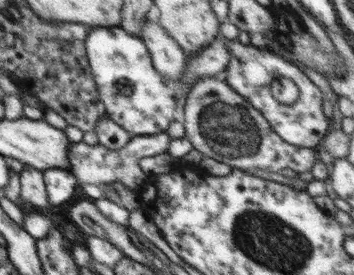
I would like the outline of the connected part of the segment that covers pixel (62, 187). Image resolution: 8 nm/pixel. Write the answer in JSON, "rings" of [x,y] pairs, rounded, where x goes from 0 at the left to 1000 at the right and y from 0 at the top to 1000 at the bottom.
{"rings":[[[169,611],[124,618],[121,647],[138,753],[192,738],[226,669],[198,618]]]}

